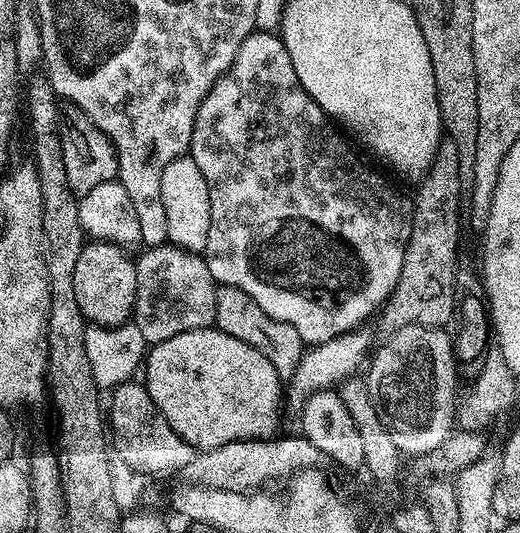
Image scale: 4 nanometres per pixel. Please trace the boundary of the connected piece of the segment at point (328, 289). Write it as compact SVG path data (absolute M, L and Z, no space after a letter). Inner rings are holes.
M255 32L242 41L232 64L220 75L200 104L188 151L189 157L196 160L196 168L204 172L204 180L208 180L212 212L212 220L208 224L208 244L204 251L208 272L212 272L215 283L248 292L248 296L252 296L252 300L256 300L256 304L260 304L268 316L284 320L284 324L292 324L306 344L327 342L361 327L365 323L362 321L386 302L400 280L400 268L404 268L404 252L408 248L414 219L411 199L397 194L376 171L369 170L354 155L353 148L334 131L333 125L335 123L308 96L308 92L304 92L300 80L296 80L292 56L288 56L288 48L284 48L281 37L272 32Z

